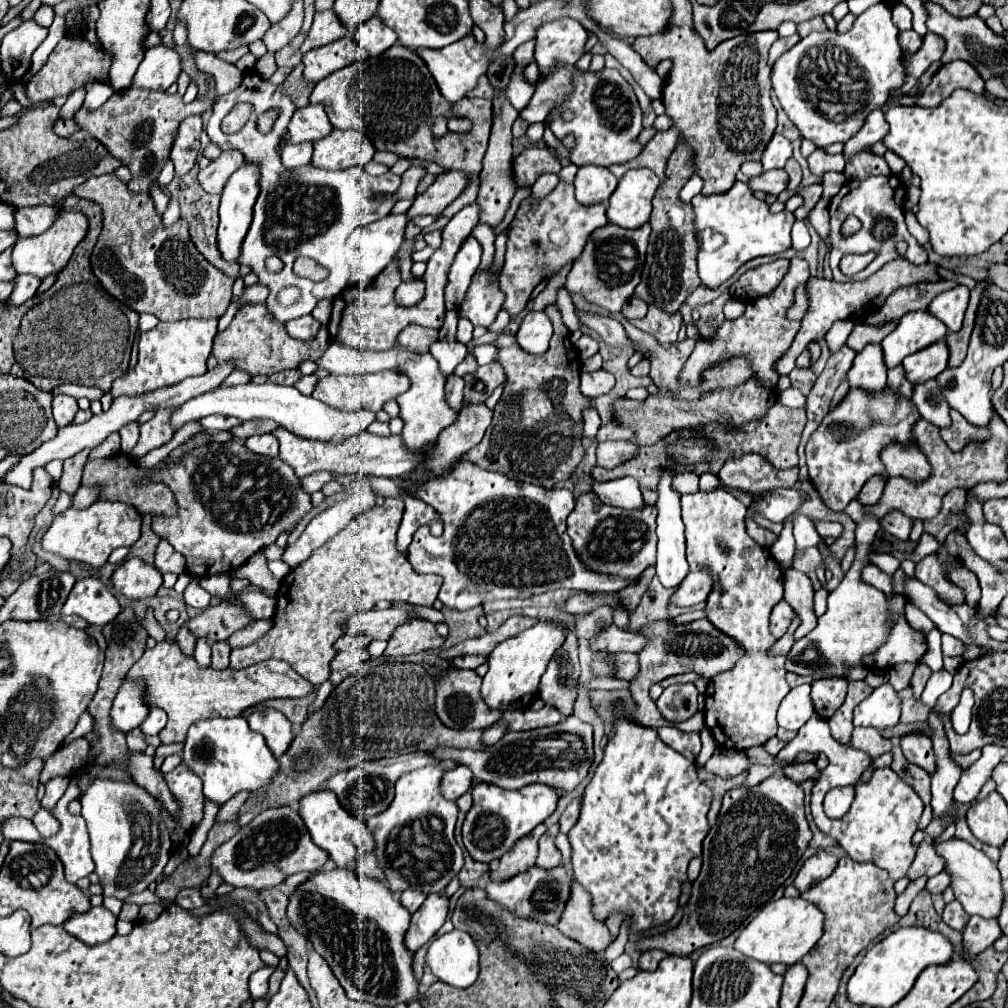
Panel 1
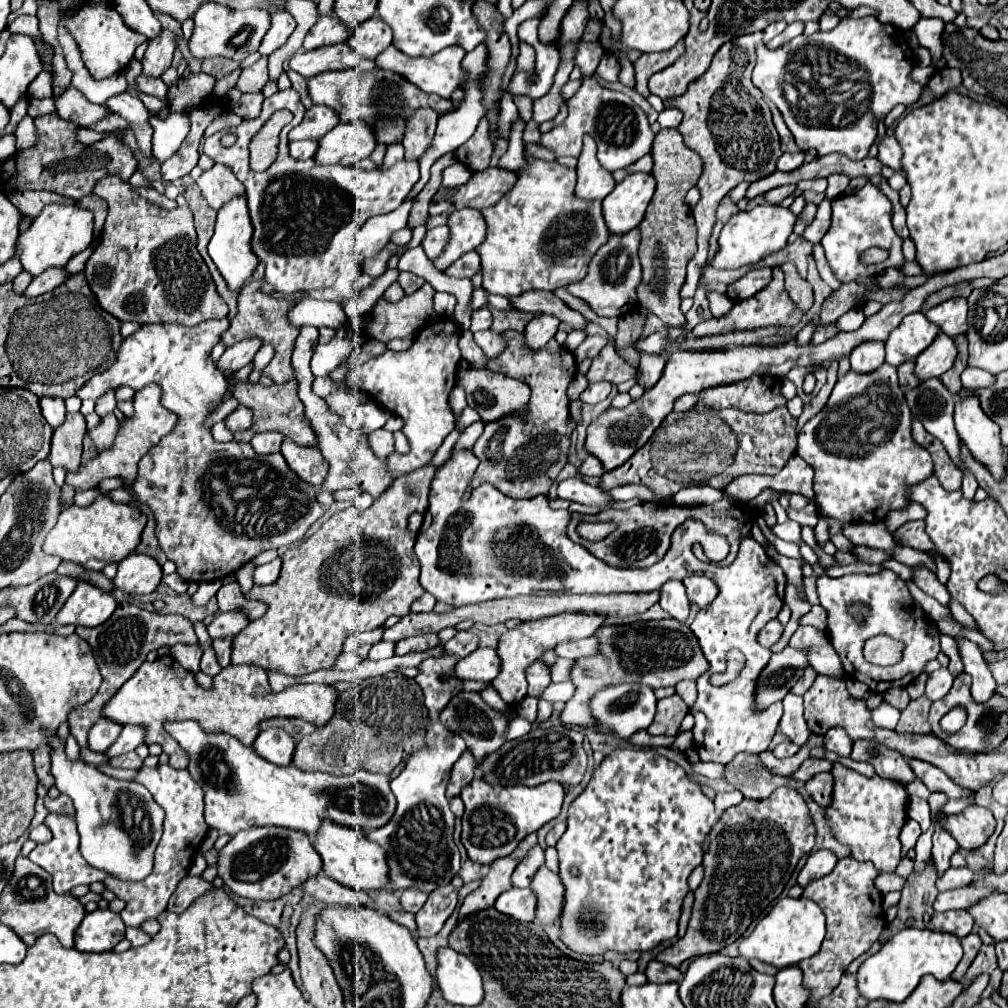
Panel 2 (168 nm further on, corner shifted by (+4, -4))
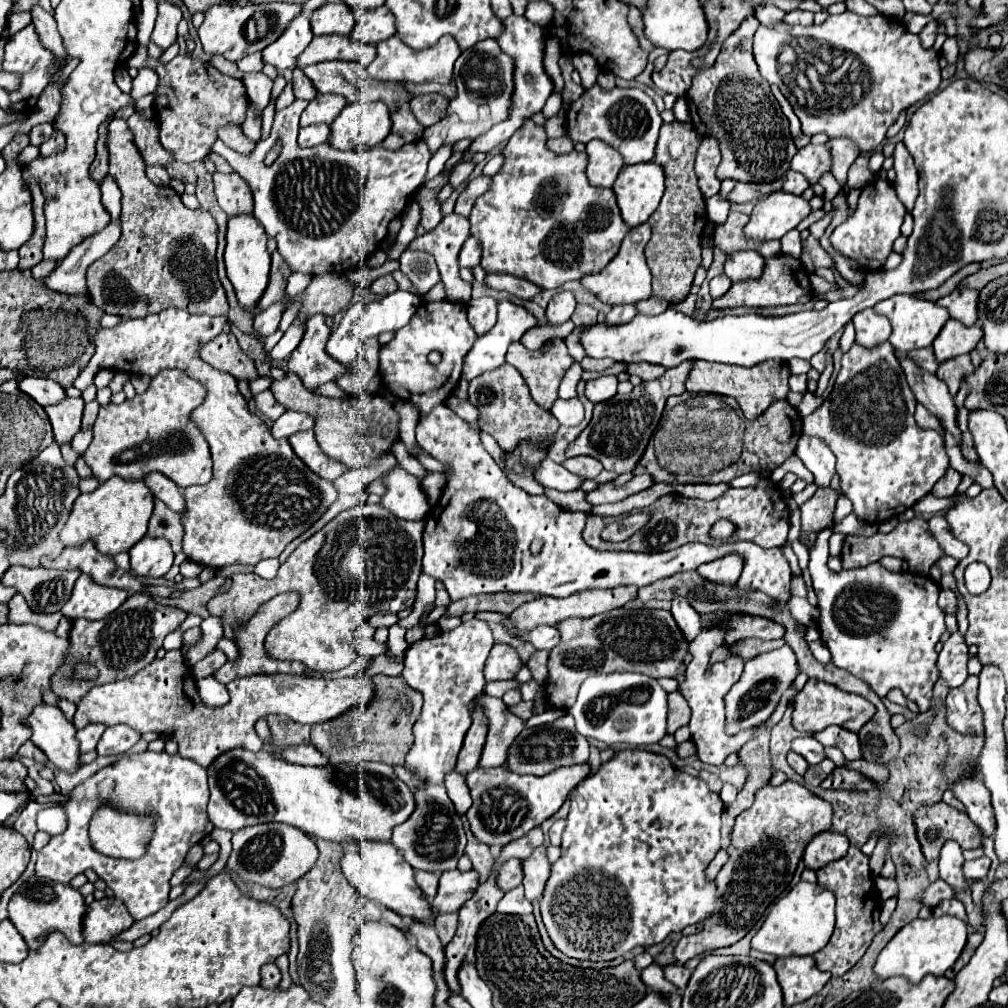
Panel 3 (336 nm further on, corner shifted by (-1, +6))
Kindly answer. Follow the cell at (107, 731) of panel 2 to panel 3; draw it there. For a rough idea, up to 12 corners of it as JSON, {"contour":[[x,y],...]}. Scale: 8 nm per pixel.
{"contour":[[103,726],[77,732],[79,752],[91,752],[103,734]]}

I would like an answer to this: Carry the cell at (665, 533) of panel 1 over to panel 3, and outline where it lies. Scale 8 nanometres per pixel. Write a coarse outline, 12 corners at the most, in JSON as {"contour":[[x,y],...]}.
{"contour":[[683,598],[673,600],[671,614],[691,644],[701,632],[699,614]]}

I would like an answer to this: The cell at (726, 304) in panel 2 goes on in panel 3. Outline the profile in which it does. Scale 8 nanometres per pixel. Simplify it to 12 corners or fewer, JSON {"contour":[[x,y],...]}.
{"contour":[[725,274],[713,278],[711,296],[719,298],[731,288],[731,280]]}

